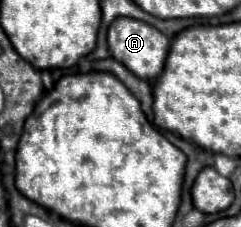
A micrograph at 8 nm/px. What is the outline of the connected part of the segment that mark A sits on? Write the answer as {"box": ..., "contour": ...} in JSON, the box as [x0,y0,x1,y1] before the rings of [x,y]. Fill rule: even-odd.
{"box":[107,17,169,79],"contour":[[[117,17],[111,25],[109,25],[109,33],[107,33],[107,43],[109,43],[109,51],[111,55],[123,63],[131,73],[135,73],[141,79],[155,79],[159,77],[159,73],[163,71],[165,65],[165,57],[167,57],[167,49],[169,49],[169,39],[157,31],[155,27],[139,21],[139,19],[131,19],[131,17]]]}

